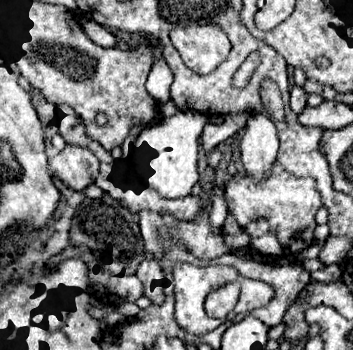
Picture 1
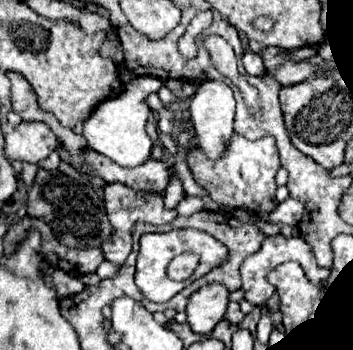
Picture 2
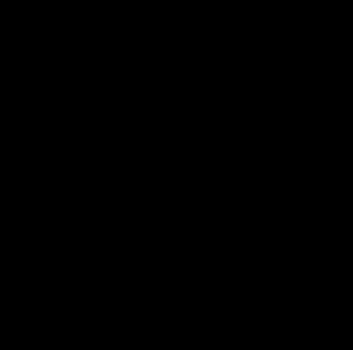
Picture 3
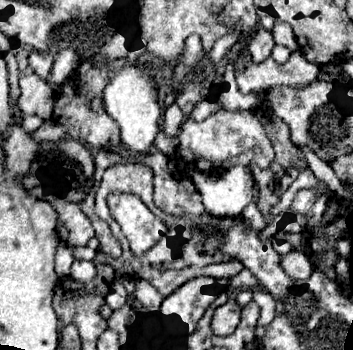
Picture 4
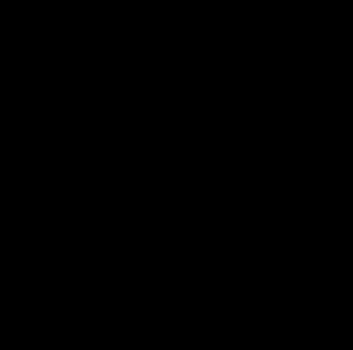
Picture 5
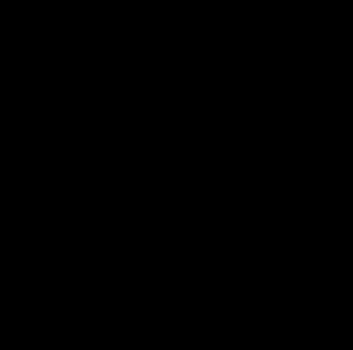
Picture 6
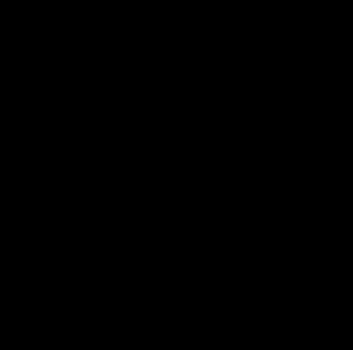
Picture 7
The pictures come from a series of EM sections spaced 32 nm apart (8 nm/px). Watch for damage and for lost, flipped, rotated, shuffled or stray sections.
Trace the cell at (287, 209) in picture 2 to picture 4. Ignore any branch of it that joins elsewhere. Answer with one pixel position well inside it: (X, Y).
(303, 202)

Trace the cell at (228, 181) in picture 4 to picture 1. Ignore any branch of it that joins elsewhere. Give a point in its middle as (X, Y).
(268, 244)

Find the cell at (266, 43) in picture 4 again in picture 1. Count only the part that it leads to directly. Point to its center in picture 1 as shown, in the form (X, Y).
(298, 98)

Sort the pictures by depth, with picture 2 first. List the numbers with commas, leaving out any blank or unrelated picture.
2, 1, 4

